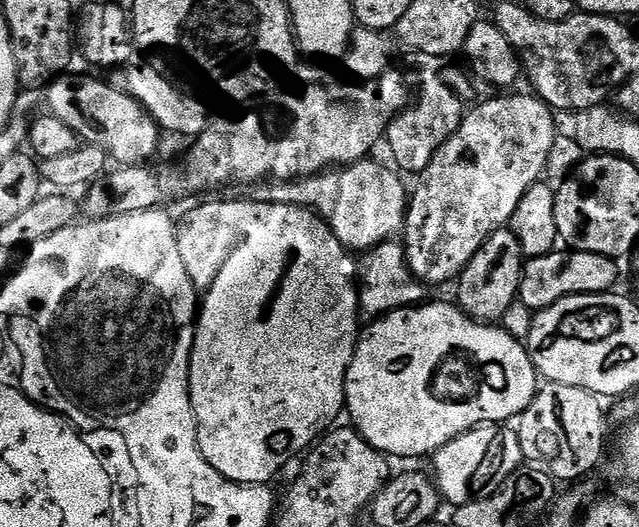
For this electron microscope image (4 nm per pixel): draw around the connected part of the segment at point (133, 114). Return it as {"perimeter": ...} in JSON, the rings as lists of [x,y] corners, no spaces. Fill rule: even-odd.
{"perimeter":[[[64,74],[47,85],[45,95],[51,107],[48,108],[50,115],[65,122],[80,141],[105,150],[116,165],[139,166],[147,162],[159,148],[161,129],[155,119],[114,83],[71,75]]]}

